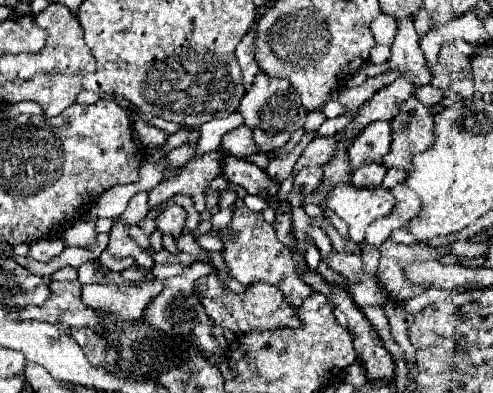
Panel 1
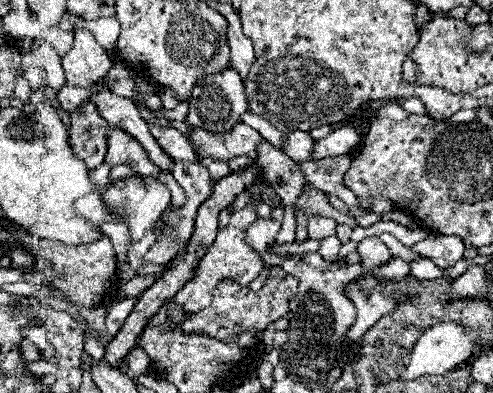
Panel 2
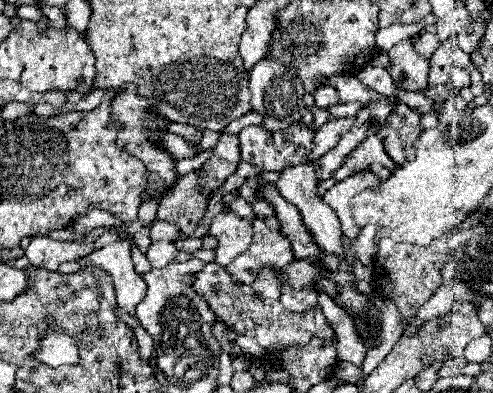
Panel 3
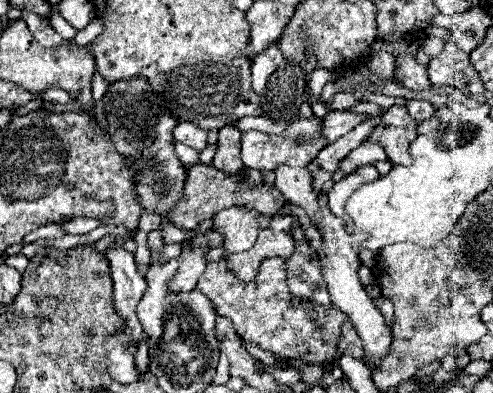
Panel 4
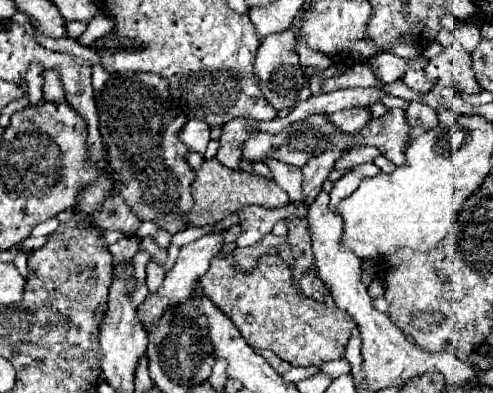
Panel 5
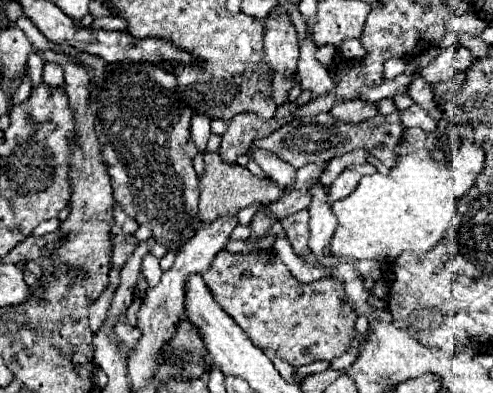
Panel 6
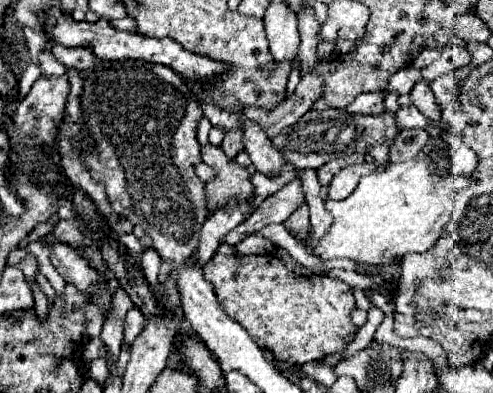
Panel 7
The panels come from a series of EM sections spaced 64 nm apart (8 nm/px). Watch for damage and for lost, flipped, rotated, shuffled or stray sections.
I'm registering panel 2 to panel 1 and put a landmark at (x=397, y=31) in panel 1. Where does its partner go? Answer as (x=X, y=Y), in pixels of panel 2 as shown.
(x=94, y=30)

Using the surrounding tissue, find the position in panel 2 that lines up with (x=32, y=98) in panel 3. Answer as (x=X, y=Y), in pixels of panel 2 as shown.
(x=466, y=104)

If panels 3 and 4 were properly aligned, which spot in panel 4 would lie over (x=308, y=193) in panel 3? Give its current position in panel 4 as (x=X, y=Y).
(x=308, y=193)

